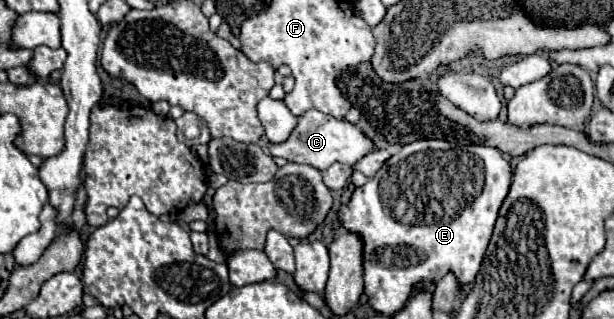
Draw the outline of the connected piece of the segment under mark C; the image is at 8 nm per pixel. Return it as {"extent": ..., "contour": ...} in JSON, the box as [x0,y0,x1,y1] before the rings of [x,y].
{"extent":[269,110,373,172],"contour":[[[309,110],[299,118],[299,124],[291,132],[291,136],[281,144],[269,142],[269,150],[273,156],[281,156],[281,158],[285,158],[289,162],[297,162],[297,164],[309,164],[323,172],[335,162],[355,164],[357,160],[361,160],[365,154],[369,154],[373,150],[373,144],[353,124],[349,124],[345,120],[335,120],[333,116],[321,114],[319,110]]]}

